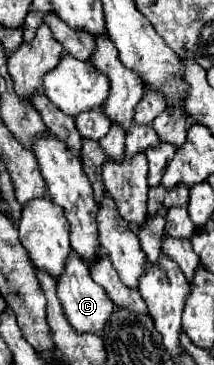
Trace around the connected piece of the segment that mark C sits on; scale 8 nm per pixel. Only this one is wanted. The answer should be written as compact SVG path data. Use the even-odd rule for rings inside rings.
M72 251L72 255L68 255L68 263L64 265L64 271L56 277L56 293L58 293L58 299L64 307L64 313L70 321L70 325L76 331L98 333L108 323L110 313L114 309L106 291L98 283L92 281L90 271L88 271L88 263L84 263L80 259L80 255L74 255L74 251Z

